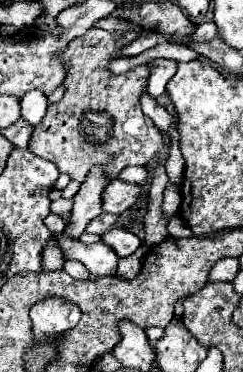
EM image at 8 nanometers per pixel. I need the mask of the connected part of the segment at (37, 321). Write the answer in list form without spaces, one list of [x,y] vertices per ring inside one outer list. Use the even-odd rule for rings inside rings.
[[[50,296],[34,304],[30,309],[32,331],[38,341],[54,337],[62,331],[76,327],[82,311],[62,298]]]

